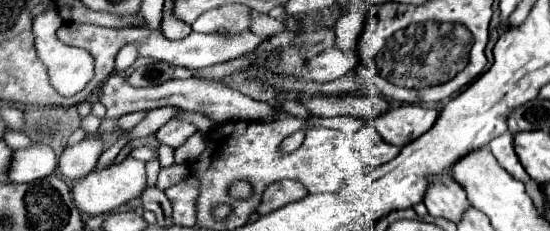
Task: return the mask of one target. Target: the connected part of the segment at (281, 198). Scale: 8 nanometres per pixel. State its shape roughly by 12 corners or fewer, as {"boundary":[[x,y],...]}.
{"boundary":[[297,180],[271,184],[257,208],[269,214],[307,196]]}

